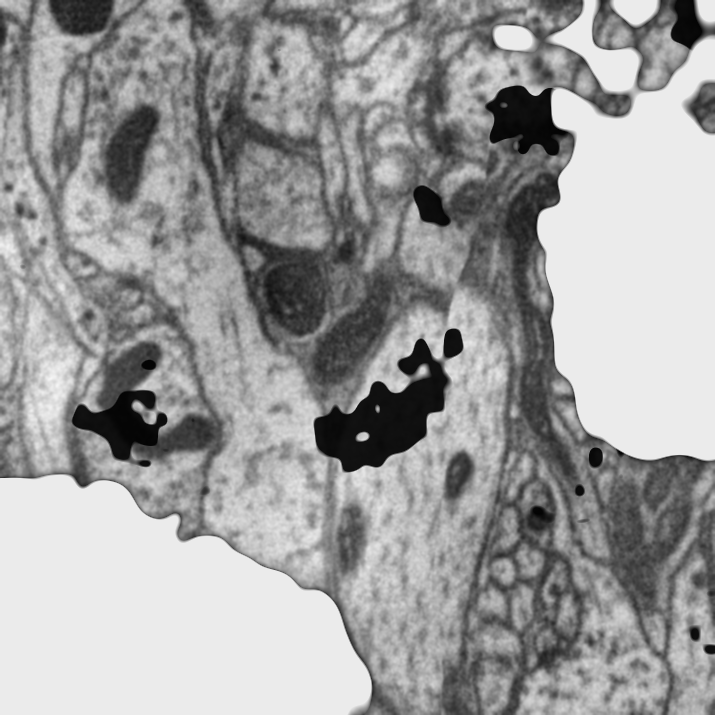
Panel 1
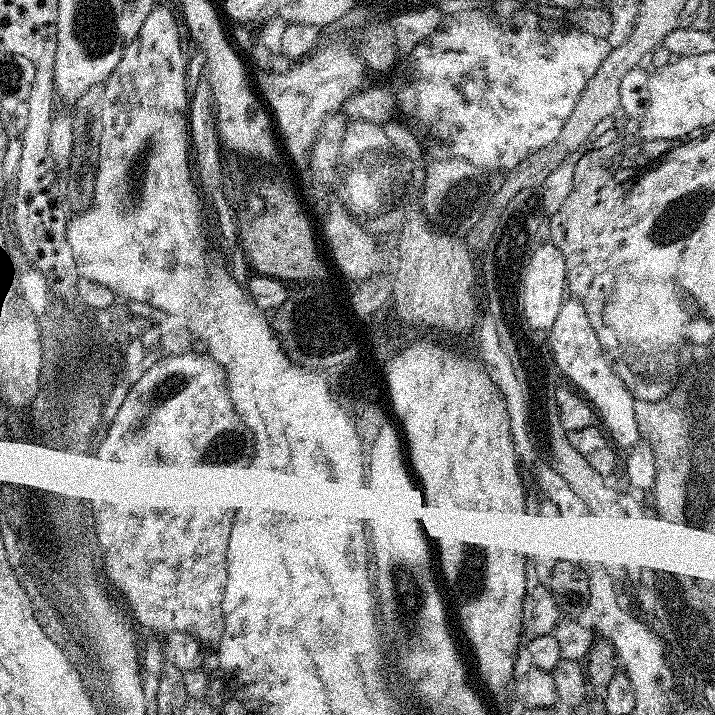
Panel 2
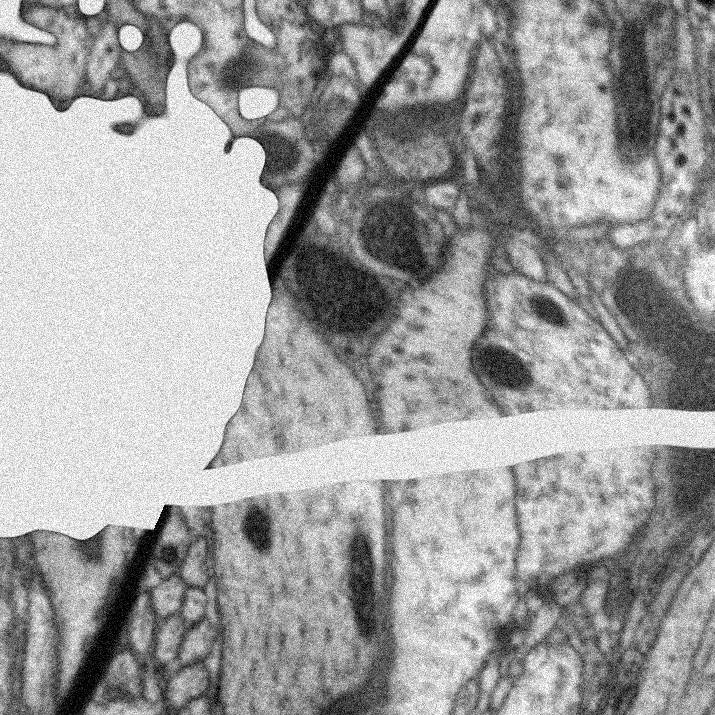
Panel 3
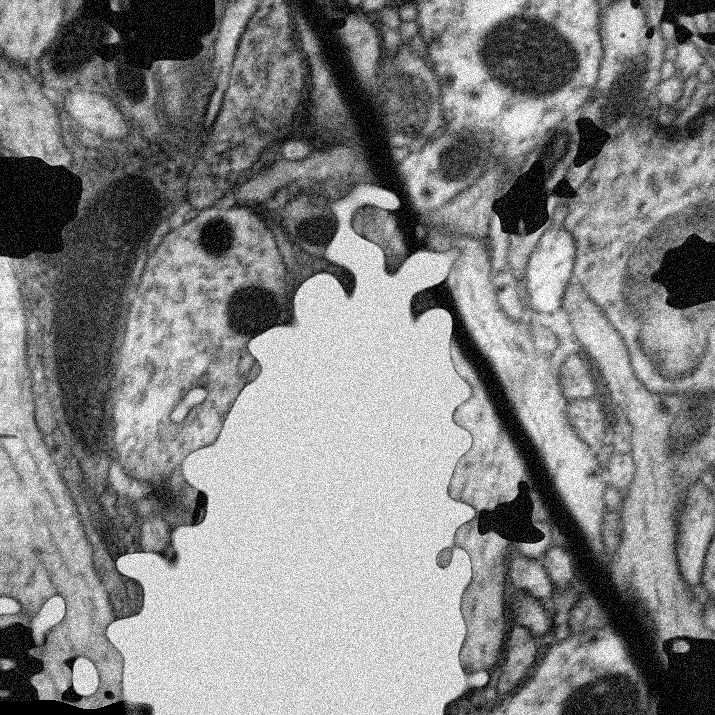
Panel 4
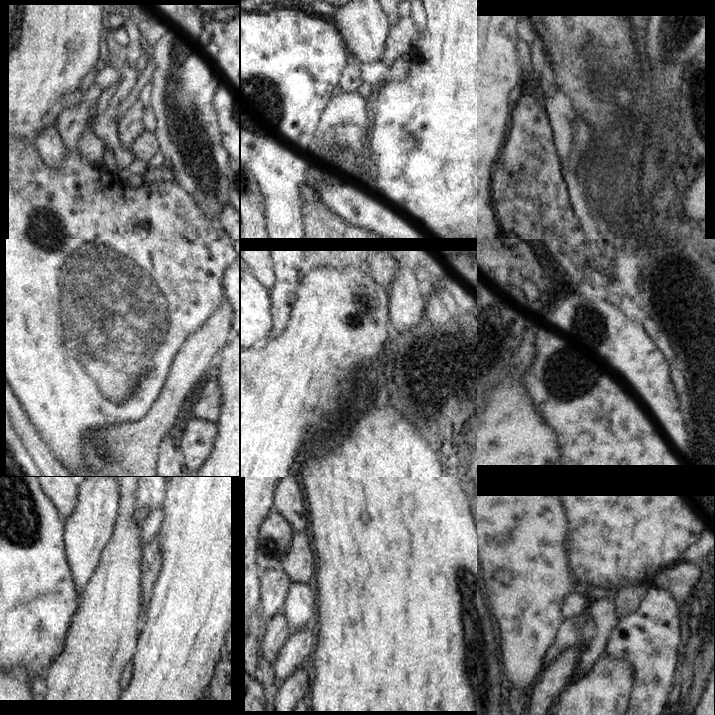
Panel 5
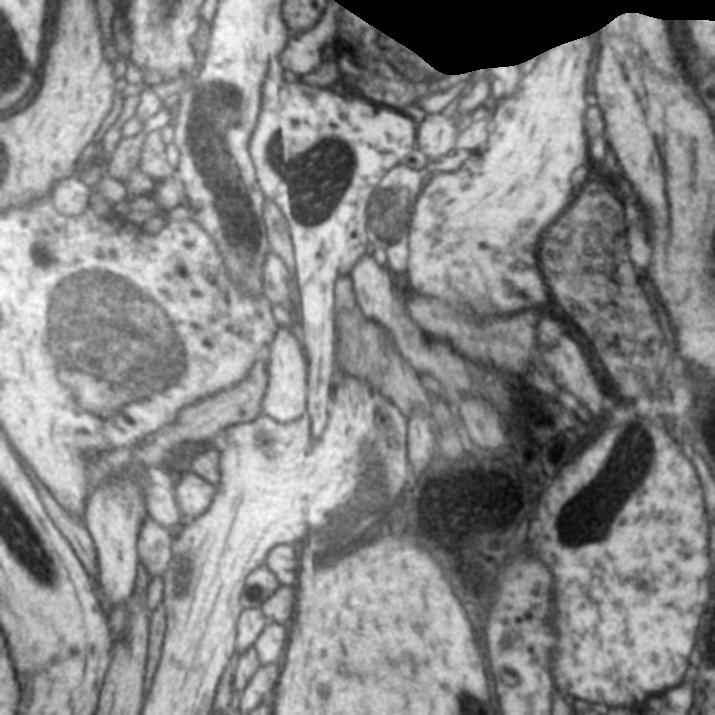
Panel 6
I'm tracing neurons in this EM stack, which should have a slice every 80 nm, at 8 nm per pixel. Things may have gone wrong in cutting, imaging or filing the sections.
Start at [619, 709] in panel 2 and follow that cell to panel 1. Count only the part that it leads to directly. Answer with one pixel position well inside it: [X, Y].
[567, 621]

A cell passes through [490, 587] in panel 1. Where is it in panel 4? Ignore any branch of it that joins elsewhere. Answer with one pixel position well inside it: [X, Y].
[527, 574]

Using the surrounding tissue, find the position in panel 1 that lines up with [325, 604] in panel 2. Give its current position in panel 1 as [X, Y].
[285, 559]

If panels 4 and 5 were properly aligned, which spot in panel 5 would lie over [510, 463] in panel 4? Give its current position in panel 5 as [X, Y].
[327, 512]

